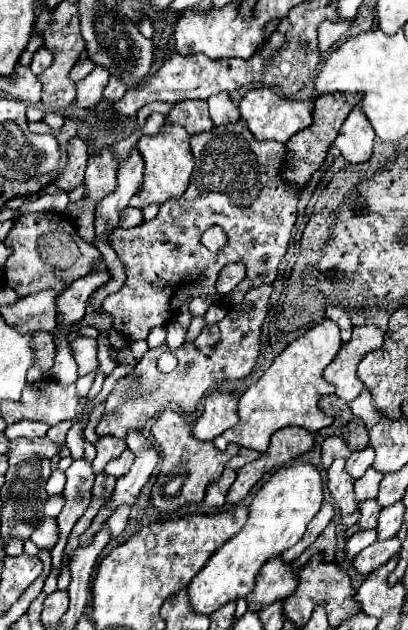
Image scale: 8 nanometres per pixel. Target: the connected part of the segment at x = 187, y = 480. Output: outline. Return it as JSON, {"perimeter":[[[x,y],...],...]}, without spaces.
{"perimeter":[[[165,409],[159,415],[155,425],[151,427],[151,435],[161,447],[161,469],[151,491],[151,499],[163,515],[175,515],[177,509],[181,509],[187,501],[201,501],[205,497],[205,487],[223,473],[227,461],[241,449],[237,443],[231,443],[227,445],[227,451],[219,451],[211,441],[195,439],[191,423],[183,413],[177,413],[173,409]]]}

